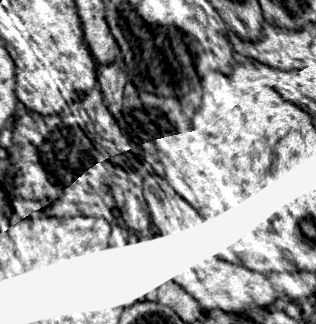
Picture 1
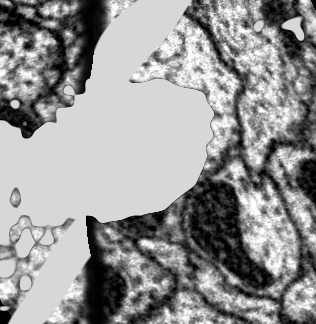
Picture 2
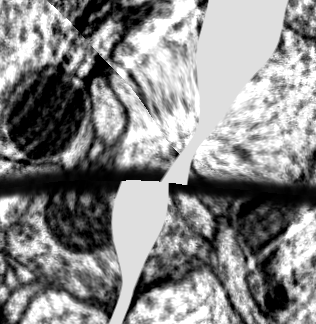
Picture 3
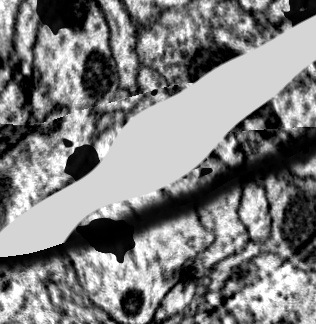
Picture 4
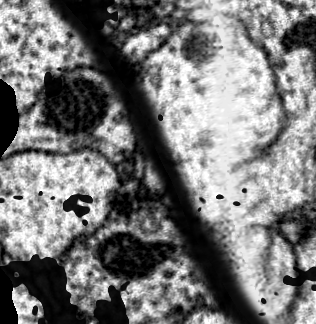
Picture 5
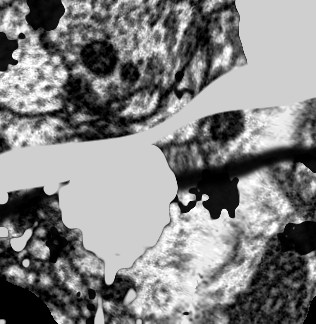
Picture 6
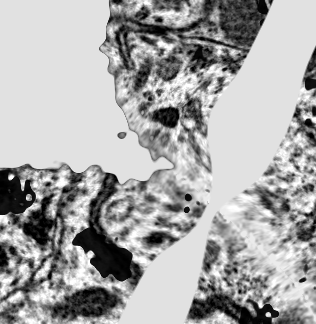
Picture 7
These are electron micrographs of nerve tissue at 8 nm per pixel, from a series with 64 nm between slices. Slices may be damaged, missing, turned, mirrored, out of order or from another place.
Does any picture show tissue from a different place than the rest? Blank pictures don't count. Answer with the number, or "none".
7

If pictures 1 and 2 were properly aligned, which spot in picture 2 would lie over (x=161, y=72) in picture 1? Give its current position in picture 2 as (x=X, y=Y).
(x=202, y=213)

